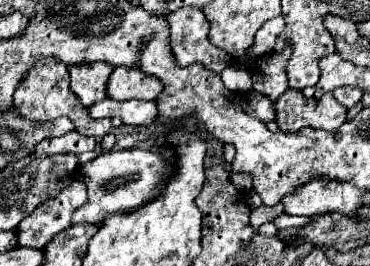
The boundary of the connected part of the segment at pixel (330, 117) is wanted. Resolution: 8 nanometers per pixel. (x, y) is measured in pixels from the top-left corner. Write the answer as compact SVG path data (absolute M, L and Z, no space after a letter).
M286 91L274 103L276 123L282 131L298 131L302 127L318 127L326 131L336 131L344 121L348 109L342 107L334 95L324 95L320 99L306 99L302 91Z

